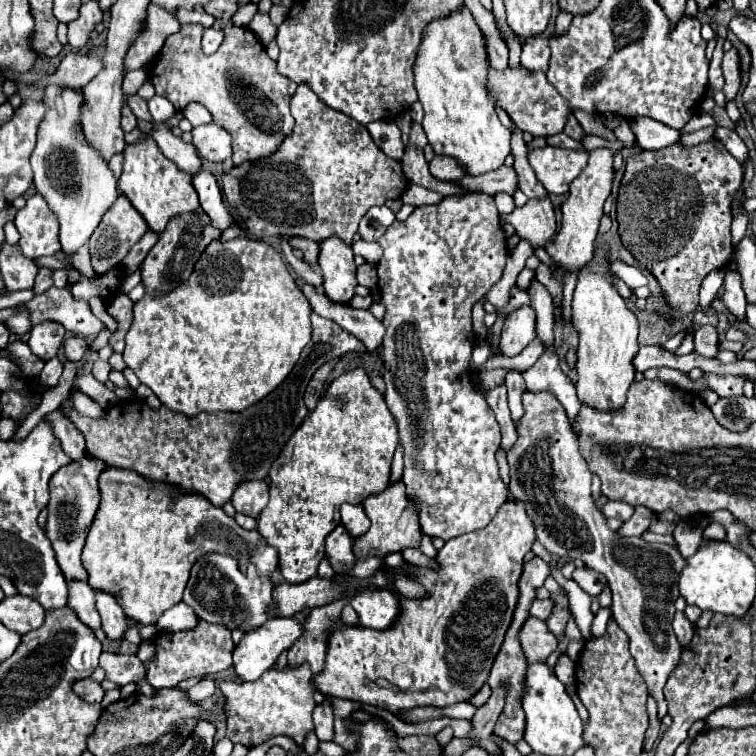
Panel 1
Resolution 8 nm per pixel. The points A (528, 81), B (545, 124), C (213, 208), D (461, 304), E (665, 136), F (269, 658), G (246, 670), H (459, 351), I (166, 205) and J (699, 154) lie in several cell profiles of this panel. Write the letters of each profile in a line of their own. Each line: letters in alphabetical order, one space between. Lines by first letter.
A B
C
D H
E
F G
I
J

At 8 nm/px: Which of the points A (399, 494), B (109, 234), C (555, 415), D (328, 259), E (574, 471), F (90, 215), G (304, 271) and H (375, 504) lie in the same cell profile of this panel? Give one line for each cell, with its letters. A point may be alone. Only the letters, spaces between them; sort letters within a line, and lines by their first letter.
A H
B
C E
D
F
G

